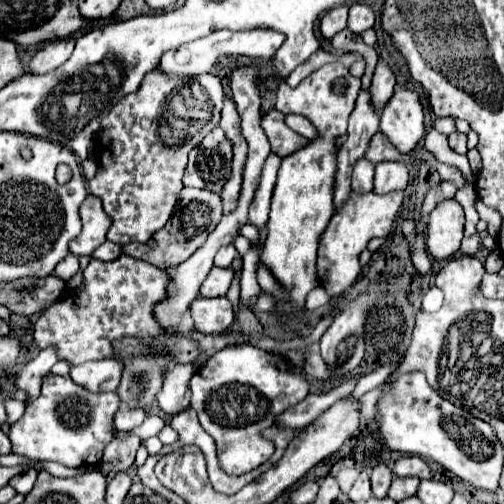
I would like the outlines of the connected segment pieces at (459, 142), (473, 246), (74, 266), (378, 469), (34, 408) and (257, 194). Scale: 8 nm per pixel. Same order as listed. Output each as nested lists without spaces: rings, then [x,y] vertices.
[[[452,133],[450,137],[448,137],[448,141],[450,141],[450,147],[456,151],[456,153],[460,153],[460,155],[466,155],[466,135],[464,133]]]
[[[476,233],[476,235],[472,235],[472,237],[466,237],[466,239],[462,241],[462,245],[460,245],[460,251],[466,253],[466,255],[470,255],[470,251],[476,251],[476,249],[478,249],[482,237],[486,237],[486,233]]]
[[[66,255],[66,259],[54,269],[54,275],[60,277],[60,279],[64,279],[64,281],[68,281],[76,271],[78,271],[78,257]]]
[[[378,463],[378,465],[372,469],[370,481],[372,481],[372,493],[374,493],[374,497],[378,497],[378,499],[386,497],[388,487],[390,487],[390,483],[392,483],[392,477],[394,477],[394,473],[392,473],[392,469],[390,469],[386,463]]]
[[[46,375],[40,397],[30,403],[24,415],[10,425],[12,451],[38,461],[56,461],[66,467],[96,465],[104,447],[112,441],[112,417],[120,407],[120,397],[112,393],[92,393],[70,379],[70,375]]]
[[[274,153],[268,155],[268,159],[266,159],[266,163],[262,167],[262,175],[260,175],[258,187],[254,191],[254,199],[252,199],[250,209],[248,209],[248,219],[258,229],[268,221],[270,197],[272,197],[272,191],[274,191],[274,183],[276,183],[276,173],[278,173],[280,161],[282,159],[278,159],[278,155],[274,155]]]

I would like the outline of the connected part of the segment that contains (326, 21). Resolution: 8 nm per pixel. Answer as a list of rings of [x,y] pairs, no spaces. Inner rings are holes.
[[[342,5],[342,7],[328,11],[320,21],[322,37],[332,39],[336,33],[340,33],[346,27],[346,15],[348,15],[348,5]]]

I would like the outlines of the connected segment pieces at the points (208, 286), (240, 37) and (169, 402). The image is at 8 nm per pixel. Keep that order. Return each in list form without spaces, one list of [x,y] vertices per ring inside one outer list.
[[[212,267],[208,277],[204,279],[202,287],[200,287],[200,295],[204,297],[220,297],[226,295],[230,289],[230,283],[234,279],[234,269],[220,269],[220,267]]]
[[[214,31],[208,37],[196,39],[194,43],[186,43],[174,51],[168,51],[162,57],[160,69],[166,73],[174,73],[174,75],[198,75],[198,73],[206,73],[210,71],[210,67],[222,57],[222,55],[246,55],[250,59],[270,59],[278,47],[284,43],[284,35],[282,33],[274,33],[274,31]]]
[[[170,365],[162,373],[162,389],[158,391],[158,405],[164,413],[174,415],[190,405],[190,379],[194,375],[194,365]]]

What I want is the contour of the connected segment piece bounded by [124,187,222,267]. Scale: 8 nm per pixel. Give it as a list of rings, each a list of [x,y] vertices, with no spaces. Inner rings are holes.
[[[184,187],[182,193],[180,193],[180,199],[176,203],[174,215],[170,217],[166,227],[162,227],[162,231],[158,231],[158,235],[154,235],[158,245],[152,249],[152,247],[142,245],[142,243],[130,243],[130,245],[124,247],[126,255],[138,257],[138,259],[148,261],[148,263],[154,263],[158,267],[178,265],[178,263],[186,261],[206,241],[210,231],[214,231],[214,227],[218,225],[220,217],[222,217],[222,199],[220,199],[218,193]]]

